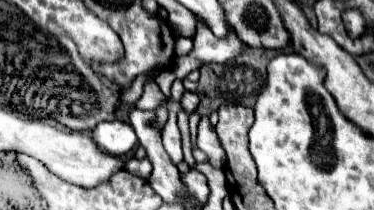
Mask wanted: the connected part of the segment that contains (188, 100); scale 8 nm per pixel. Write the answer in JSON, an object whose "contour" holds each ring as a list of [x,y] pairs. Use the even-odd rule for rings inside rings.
{"contour":[[[184,90],[182,98],[180,98],[180,106],[190,114],[190,112],[198,106],[198,94],[196,94],[196,92],[188,92],[188,90]]]}

